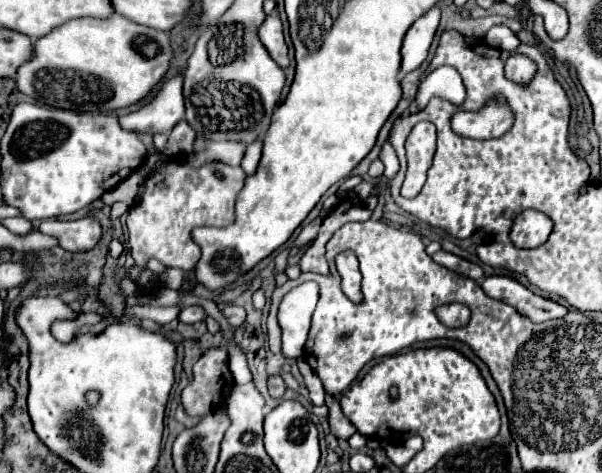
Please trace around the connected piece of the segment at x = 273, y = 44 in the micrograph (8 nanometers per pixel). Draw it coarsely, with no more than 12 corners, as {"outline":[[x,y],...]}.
{"outline":[[266,17],[260,41],[280,67],[288,67],[288,47],[280,17]]}

